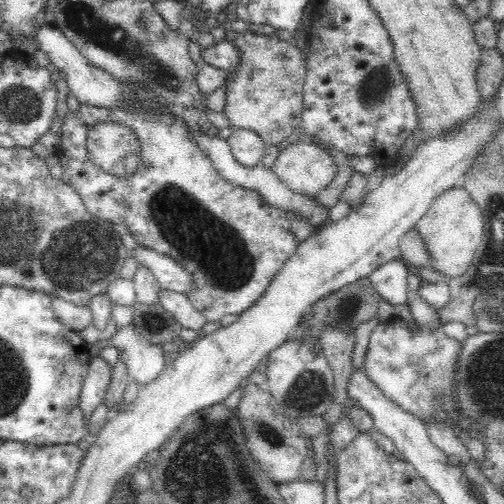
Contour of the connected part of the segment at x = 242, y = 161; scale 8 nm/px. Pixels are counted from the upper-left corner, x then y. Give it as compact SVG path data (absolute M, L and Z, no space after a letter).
M233 130L227 141L238 164L252 168L261 162L266 146L254 131Z

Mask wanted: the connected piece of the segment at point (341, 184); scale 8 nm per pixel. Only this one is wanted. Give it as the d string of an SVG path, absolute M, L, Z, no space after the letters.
M323 144L323 147L334 157L337 164L337 171L332 182L326 188L319 190L313 198L316 198L316 201L320 205L324 205L324 207L330 209L341 200L341 194L351 179L353 168L348 165L347 155L343 152L328 147L326 144Z

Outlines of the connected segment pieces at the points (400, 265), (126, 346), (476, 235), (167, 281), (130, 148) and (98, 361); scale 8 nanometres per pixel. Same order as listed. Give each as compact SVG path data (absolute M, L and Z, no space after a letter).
M402 259L389 260L368 278L372 288L391 305L406 305L409 265Z
M132 323L117 330L109 343L118 349L121 360L127 366L128 374L139 386L156 380L168 364L163 347L142 338Z
M460 184L441 192L430 205L426 214L414 228L424 239L429 252L431 267L444 276L444 280L461 276L468 270L475 250L484 238L485 222L480 207Z
M143 245L134 248L132 252L137 264L143 264L152 271L161 289L190 298L194 290L194 277L177 260Z
M96 122L86 134L85 148L90 162L114 176L132 176L141 163L140 141L127 124Z
M92 357L77 406L85 420L90 420L98 404L105 400L110 378L112 378L112 367L108 366L106 360L101 357Z

